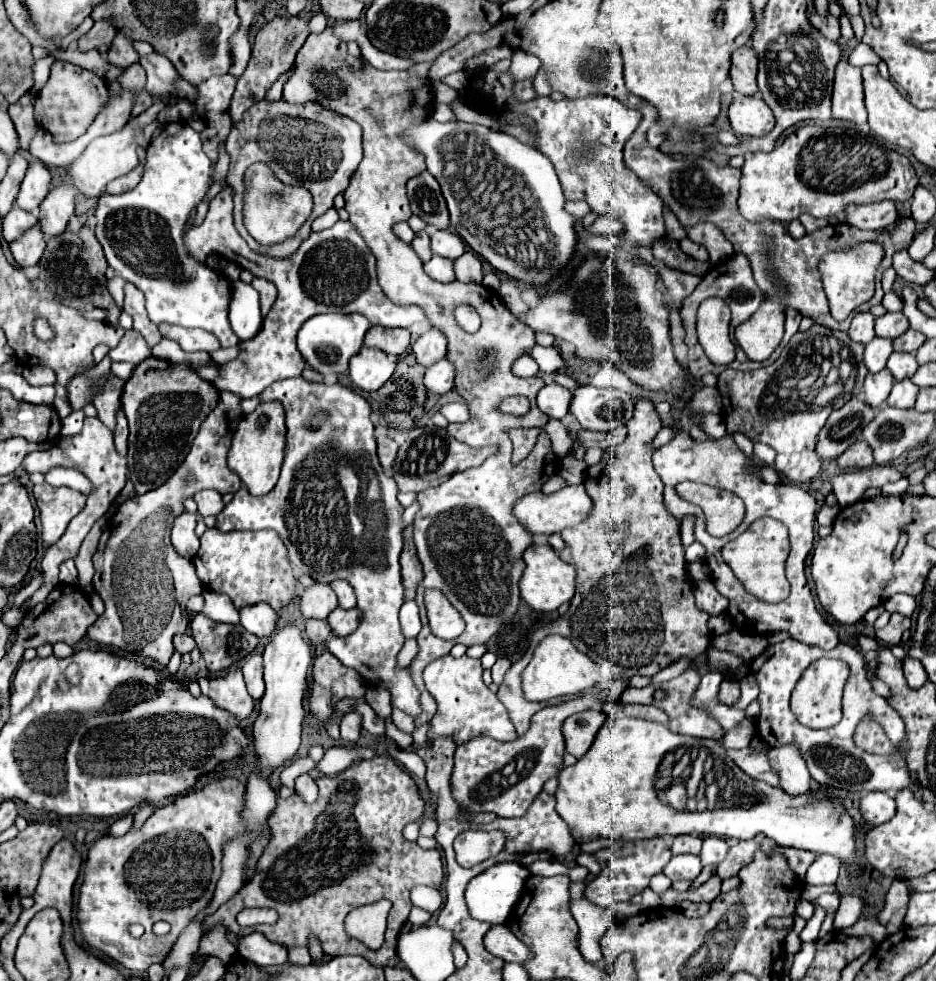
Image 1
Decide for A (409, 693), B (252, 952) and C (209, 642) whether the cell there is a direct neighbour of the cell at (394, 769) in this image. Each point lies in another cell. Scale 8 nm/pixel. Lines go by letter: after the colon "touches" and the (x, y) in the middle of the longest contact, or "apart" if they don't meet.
A: apart
B: touches (264, 936)
C: apart

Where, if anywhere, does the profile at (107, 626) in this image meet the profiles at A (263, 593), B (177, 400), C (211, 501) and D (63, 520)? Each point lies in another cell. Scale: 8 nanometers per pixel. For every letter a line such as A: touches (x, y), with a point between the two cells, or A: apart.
A: touches (196, 574)
B: touches (188, 451)
C: touches (208, 489)
D: apart

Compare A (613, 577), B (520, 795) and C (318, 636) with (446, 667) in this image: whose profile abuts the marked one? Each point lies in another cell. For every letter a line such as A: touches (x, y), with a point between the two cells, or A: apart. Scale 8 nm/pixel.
A: touches (507, 713)
B: touches (487, 736)
C: apart

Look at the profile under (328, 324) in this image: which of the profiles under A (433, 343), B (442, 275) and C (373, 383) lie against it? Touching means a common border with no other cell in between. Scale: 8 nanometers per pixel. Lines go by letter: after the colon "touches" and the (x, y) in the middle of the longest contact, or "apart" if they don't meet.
A: apart
B: apart
C: touches (352, 355)

